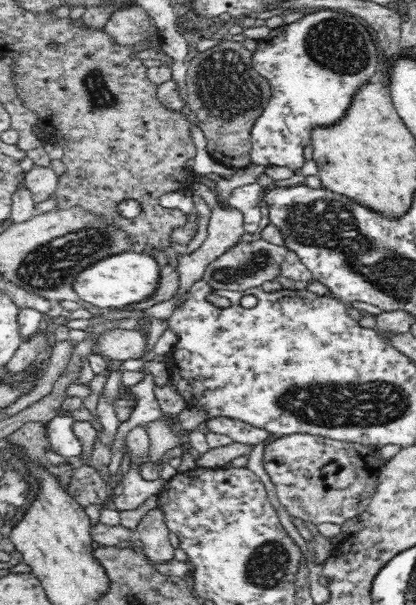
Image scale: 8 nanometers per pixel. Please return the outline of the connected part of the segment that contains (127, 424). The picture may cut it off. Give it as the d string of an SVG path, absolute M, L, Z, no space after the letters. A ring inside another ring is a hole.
M148 372L145 379L129 389L138 396L138 403L133 404L132 413L128 421L125 420L117 430L114 450L112 451L111 462L108 465L108 478L114 480L122 459L122 446L127 438L127 433L134 426L145 425L162 416L163 406L159 404L154 394L154 377Z

